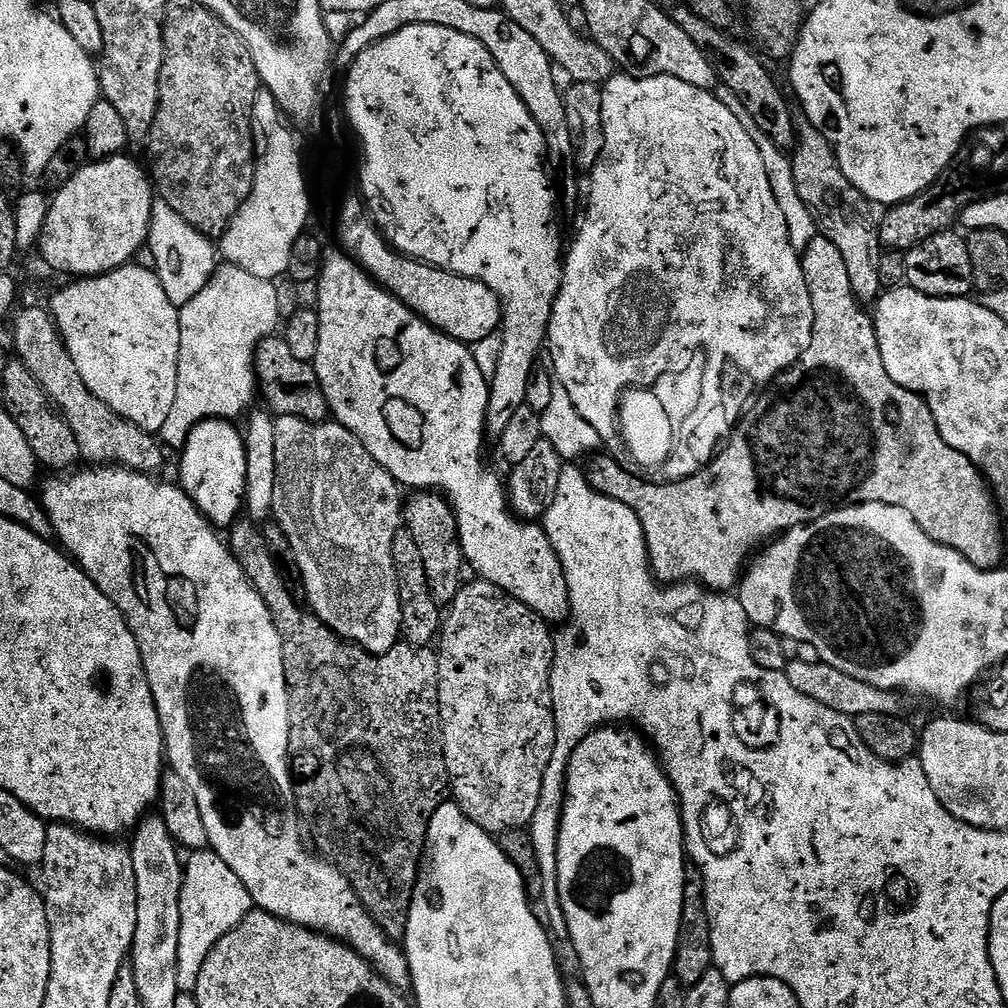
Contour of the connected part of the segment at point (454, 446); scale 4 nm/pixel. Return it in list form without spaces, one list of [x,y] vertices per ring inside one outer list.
[[[337,250],[337,252],[325,251],[323,253],[320,262],[320,274],[314,284],[315,288],[316,304],[314,303],[314,310],[318,314],[320,329],[318,330],[318,354],[314,361],[314,367],[316,369],[316,380],[320,383],[321,390],[324,391],[324,397],[335,423],[341,424],[346,430],[350,430],[357,436],[362,442],[362,446],[366,446],[368,453],[395,478],[397,484],[408,490],[435,490],[446,497],[453,514],[456,516],[456,534],[460,537],[460,549],[464,551],[467,567],[469,569],[472,567],[479,579],[498,586],[503,592],[510,594],[518,602],[525,604],[530,610],[534,610],[549,625],[556,626],[566,621],[569,614],[566,574],[562,570],[562,562],[558,558],[550,538],[545,534],[543,527],[539,523],[521,522],[517,519],[512,509],[508,506],[506,488],[502,483],[501,477],[499,480],[484,465],[484,460],[480,457],[480,451],[484,448],[484,440],[486,441],[484,423],[486,422],[488,385],[490,382],[486,378],[482,378],[482,370],[478,370],[478,362],[474,362],[471,347],[463,344],[461,340],[450,338],[445,332],[439,332],[432,324],[427,324],[417,312],[409,310],[398,297],[391,296],[387,290],[381,288],[343,250]]]

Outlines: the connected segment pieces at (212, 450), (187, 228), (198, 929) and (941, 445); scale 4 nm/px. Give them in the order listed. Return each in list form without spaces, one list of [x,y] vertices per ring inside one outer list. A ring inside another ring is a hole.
[[[204,420],[195,424],[179,453],[180,487],[192,499],[196,509],[220,530],[231,528],[245,507],[246,446],[241,429],[236,426],[231,420]]]
[[[156,198],[152,202],[152,217],[148,227],[147,251],[152,251],[151,263],[156,276],[166,290],[166,298],[182,309],[206,282],[216,273],[218,267],[218,248],[209,237],[204,236],[182,214],[177,214],[166,201]]]
[[[211,850],[193,852],[183,861],[184,885],[180,891],[180,937],[178,938],[178,986],[181,993],[196,991],[198,974],[216,943],[234,930],[253,911],[252,896],[242,879]]]
[[[818,234],[812,239],[810,246],[806,246],[806,250],[802,253],[802,267],[806,278],[806,286],[810,290],[810,302],[814,306],[812,340],[806,346],[803,354],[796,359],[796,363],[785,372],[780,373],[771,384],[767,385],[766,391],[763,393],[765,396],[756,405],[753,403],[741,415],[738,426],[732,429],[726,443],[715,453],[720,460],[720,464],[709,462],[703,465],[697,476],[688,476],[685,480],[674,481],[673,484],[647,484],[644,481],[647,479],[643,475],[622,467],[615,455],[612,457],[592,454],[582,464],[582,471],[585,478],[588,479],[588,484],[594,491],[630,506],[630,510],[634,510],[634,514],[638,514],[638,522],[642,522],[642,530],[646,538],[648,562],[652,569],[652,574],[664,586],[681,582],[699,582],[703,587],[711,591],[727,593],[737,587],[750,557],[769,538],[775,538],[787,532],[789,528],[798,528],[802,524],[812,524],[837,506],[869,504],[870,502],[902,506],[911,514],[914,522],[918,522],[918,526],[922,526],[924,533],[934,542],[938,542],[947,548],[952,548],[955,552],[962,553],[974,566],[989,570],[999,569],[1001,567],[1000,559],[1004,556],[1004,544],[1000,541],[999,518],[1001,519],[1001,517],[998,515],[994,497],[984,477],[970,462],[970,458],[966,458],[966,454],[958,454],[953,448],[946,446],[942,434],[938,434],[938,426],[934,422],[934,414],[930,410],[928,403],[917,392],[911,392],[902,386],[898,386],[898,382],[894,382],[894,378],[890,378],[890,374],[886,370],[886,362],[882,362],[882,350],[878,346],[873,317],[869,313],[868,316],[864,313],[865,305],[856,299],[854,290],[850,286],[850,274],[846,274],[846,262],[842,259],[838,246],[834,246],[834,242],[830,242],[825,236]]]

